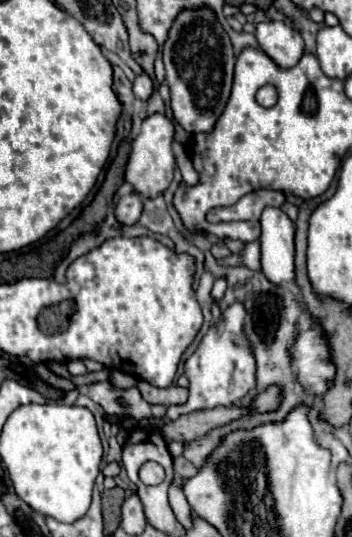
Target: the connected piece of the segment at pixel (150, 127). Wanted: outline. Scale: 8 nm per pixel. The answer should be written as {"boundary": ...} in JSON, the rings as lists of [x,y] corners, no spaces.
{"boundary":[[[150,115],[142,121],[142,129],[132,141],[124,173],[124,181],[132,187],[134,193],[140,193],[146,199],[154,199],[168,189],[176,165],[172,153],[172,139],[174,139],[174,125],[164,115]]]}

